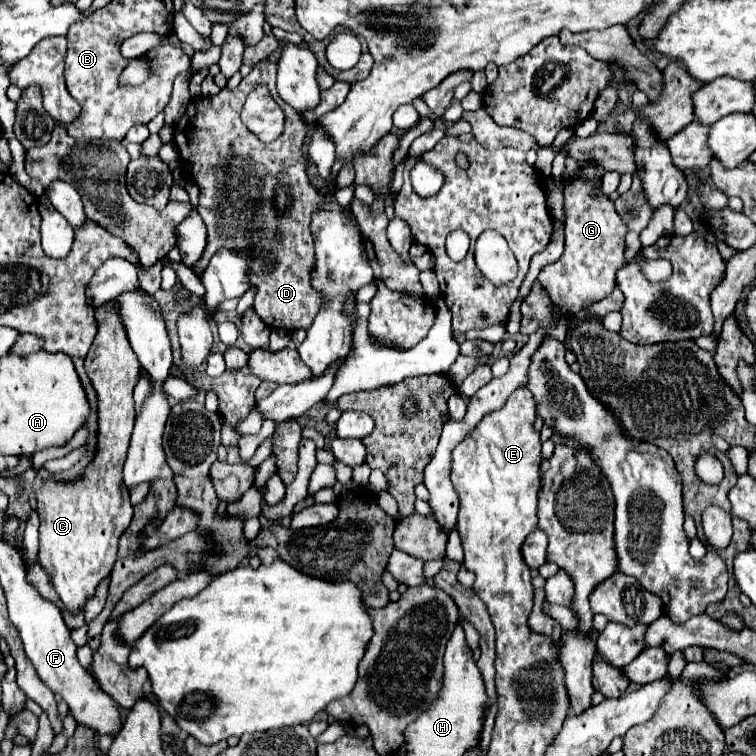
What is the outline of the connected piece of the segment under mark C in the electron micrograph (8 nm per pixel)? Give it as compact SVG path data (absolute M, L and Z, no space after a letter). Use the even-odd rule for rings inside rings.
M107 302L95 308L95 318L99 322L99 332L85 358L85 368L99 396L97 456L79 482L45 482L45 486L37 492L37 512L41 518L39 564L49 574L59 600L69 612L81 612L99 582L111 574L117 560L119 538L133 518L129 490L123 486L121 472L135 424L133 388L139 382L141 364L131 350L117 306Z

